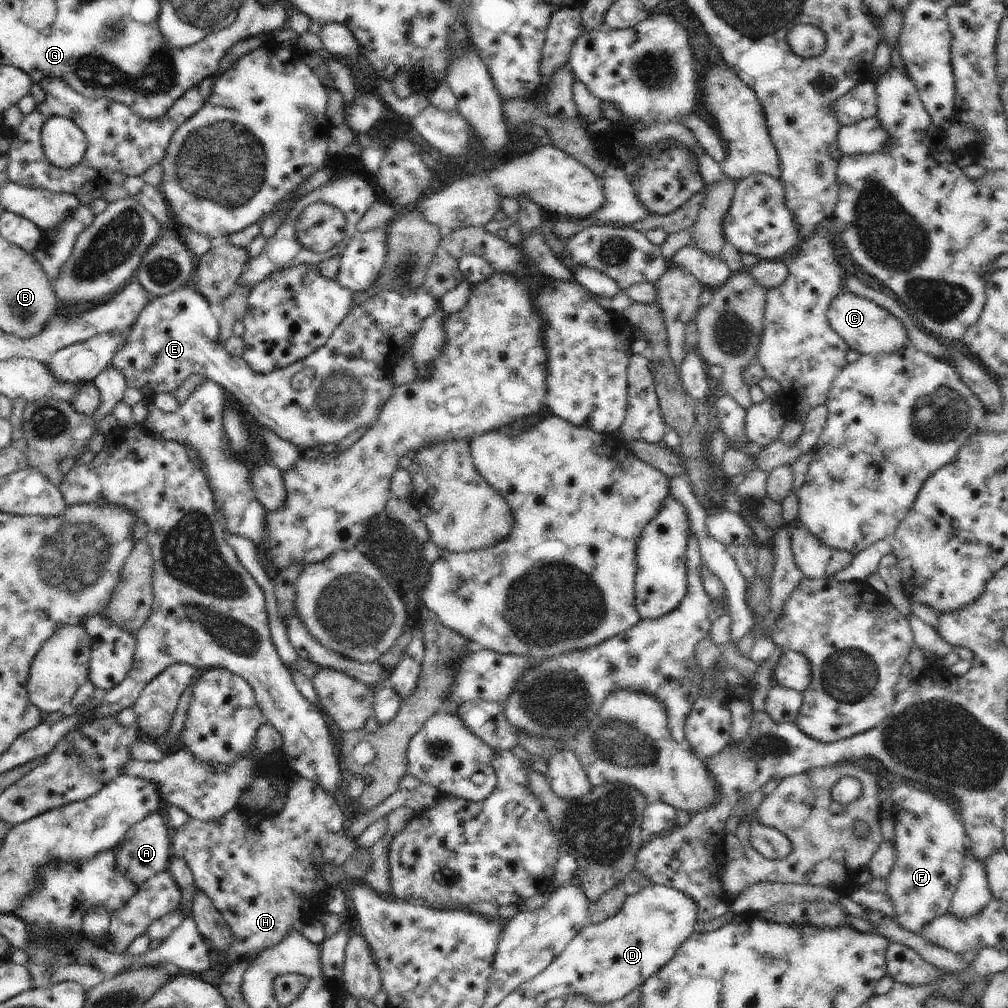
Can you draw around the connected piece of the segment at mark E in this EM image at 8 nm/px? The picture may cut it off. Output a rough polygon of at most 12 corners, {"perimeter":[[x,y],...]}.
{"perimeter":[[189,285],[151,297],[109,366],[146,401],[191,374],[306,448],[377,421],[440,302],[383,290],[261,375]]}

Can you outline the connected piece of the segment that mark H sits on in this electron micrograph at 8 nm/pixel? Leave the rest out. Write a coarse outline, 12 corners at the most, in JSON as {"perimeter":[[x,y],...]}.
{"perimeter":[[300,778],[272,814],[171,830],[172,856],[253,961],[316,920],[358,850]]}

